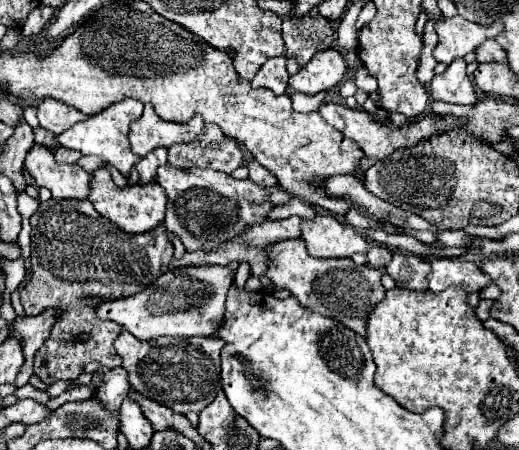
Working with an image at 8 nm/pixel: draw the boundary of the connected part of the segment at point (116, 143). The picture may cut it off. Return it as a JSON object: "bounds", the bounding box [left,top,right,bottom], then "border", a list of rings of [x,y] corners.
{"bounds":[56,98,144,178],"border":[[[132,98],[124,100],[124,102],[118,102],[118,104],[112,104],[110,108],[102,110],[102,112],[98,112],[94,116],[88,116],[84,122],[76,122],[72,128],[68,128],[60,136],[56,136],[56,140],[58,140],[60,146],[72,148],[72,150],[80,150],[82,154],[100,156],[110,166],[114,166],[122,176],[128,178],[130,172],[132,172],[132,168],[140,160],[132,152],[132,148],[130,148],[128,132],[130,132],[130,122],[136,120],[142,114],[142,108],[144,108],[144,104],[138,102],[138,100],[132,100]]]}

